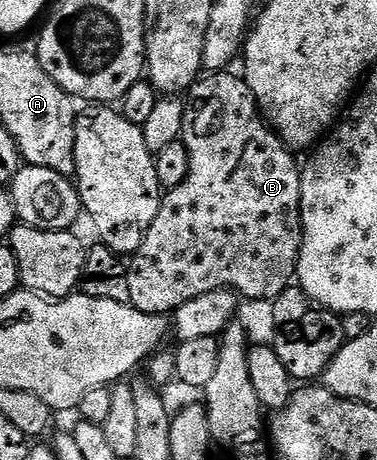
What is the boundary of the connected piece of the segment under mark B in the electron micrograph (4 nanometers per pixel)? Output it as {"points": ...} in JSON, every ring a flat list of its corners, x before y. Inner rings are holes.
{"points":[[212,73,207,77,201,78,199,81,192,84,190,90,186,95,186,102,184,103,184,134,182,136,182,142,186,145,186,149,188,150,189,157,189,169,188,176,186,177,186,181,182,185,178,185,174,188,174,190,167,192,161,198,160,208,158,209,158,217,154,217,154,225,150,225,150,229,146,233,146,237,142,241,142,245,138,245,138,249,133,255,127,260,126,266,128,269,128,284,130,285,130,297,128,298,128,302,132,304,132,306,137,307,139,311,142,313,146,313,147,315,163,315,165,317,171,316,176,312,182,305,186,305,190,301,194,301,198,298,199,295,205,295,206,293,210,293,211,291,222,291,229,290,235,291,237,296,243,297,245,300,250,299,269,299,271,301,278,300,280,294,283,293,284,290,287,289,288,286,293,286,295,277,296,277,296,266,298,265,298,257,300,256,300,236,302,234,300,230,300,173,301,168,296,167,296,159,297,156,293,154,289,148,284,146,283,141,280,140,280,136,276,134,275,131,272,130,271,127,268,126,263,115,260,114,260,108,256,105,256,99,252,95,252,90,248,88,247,83,244,82,243,78,239,74,232,75,233,73],[212,99,229,99,229,103,220,103,216,107,216,103]]}

